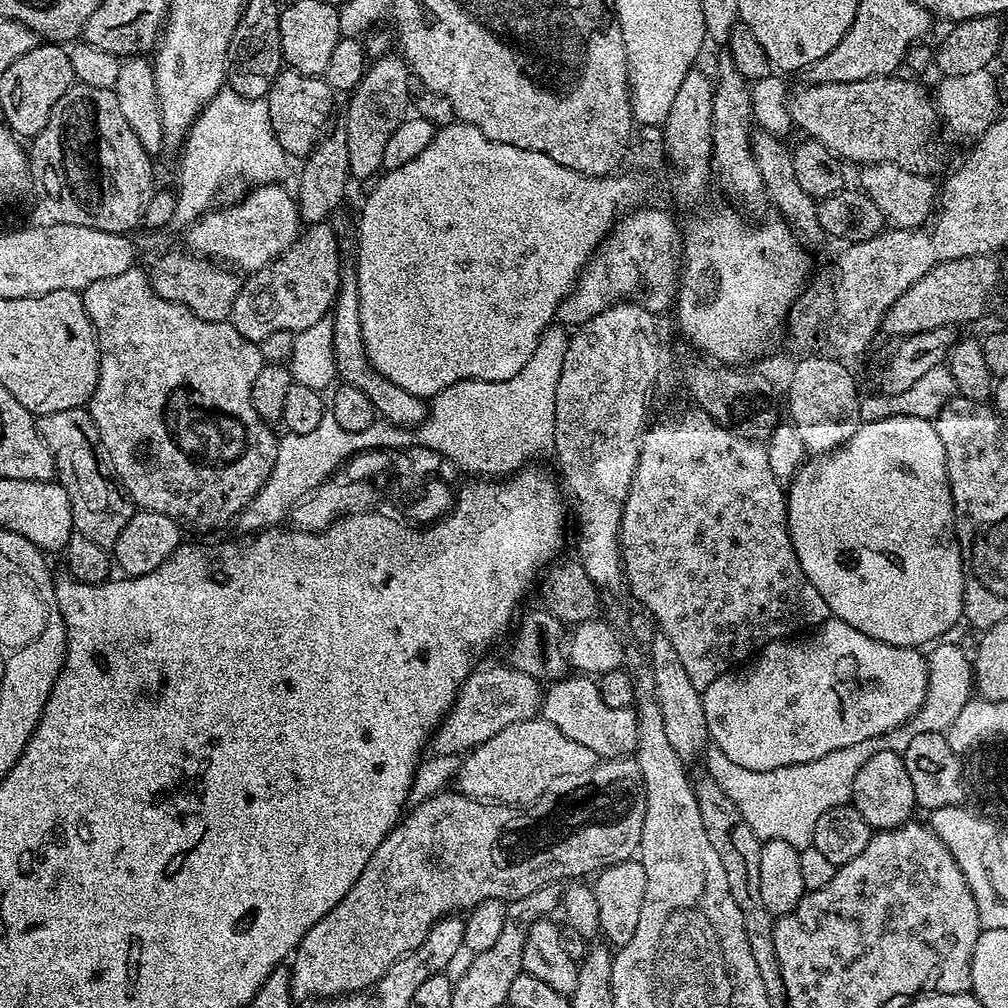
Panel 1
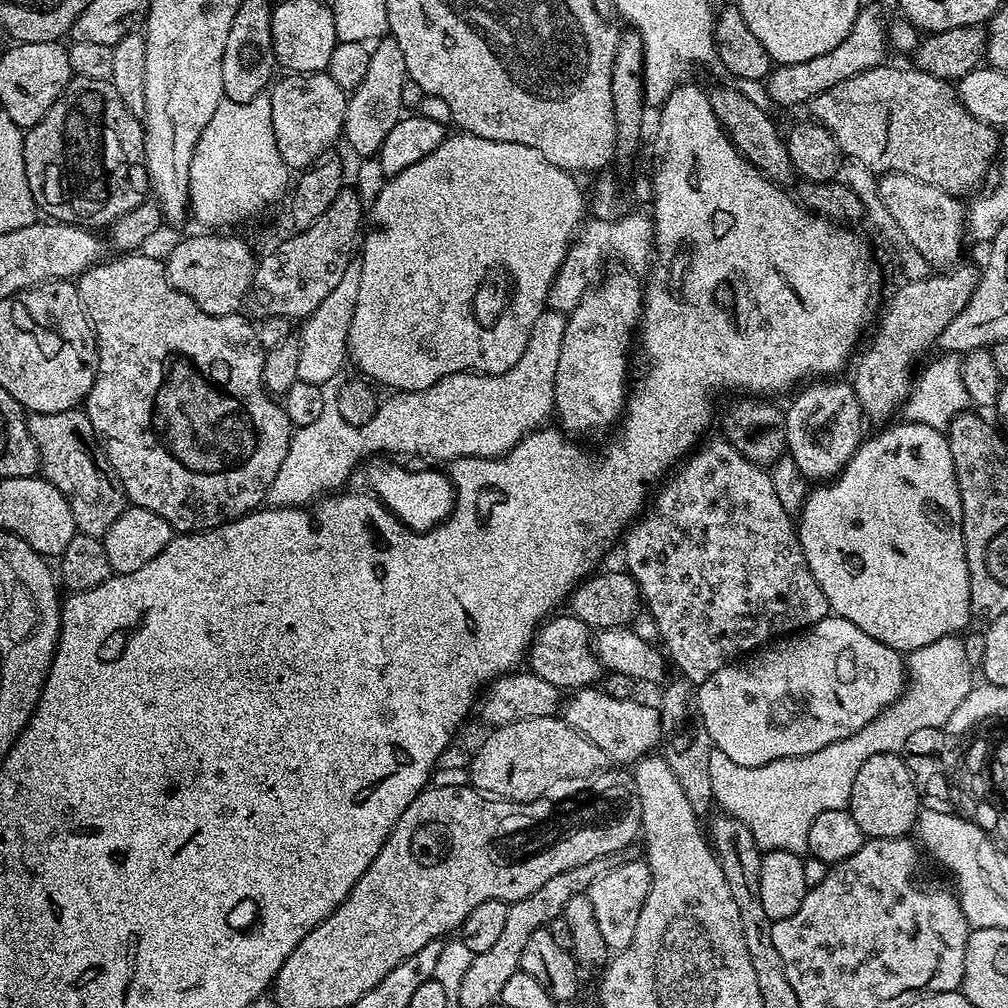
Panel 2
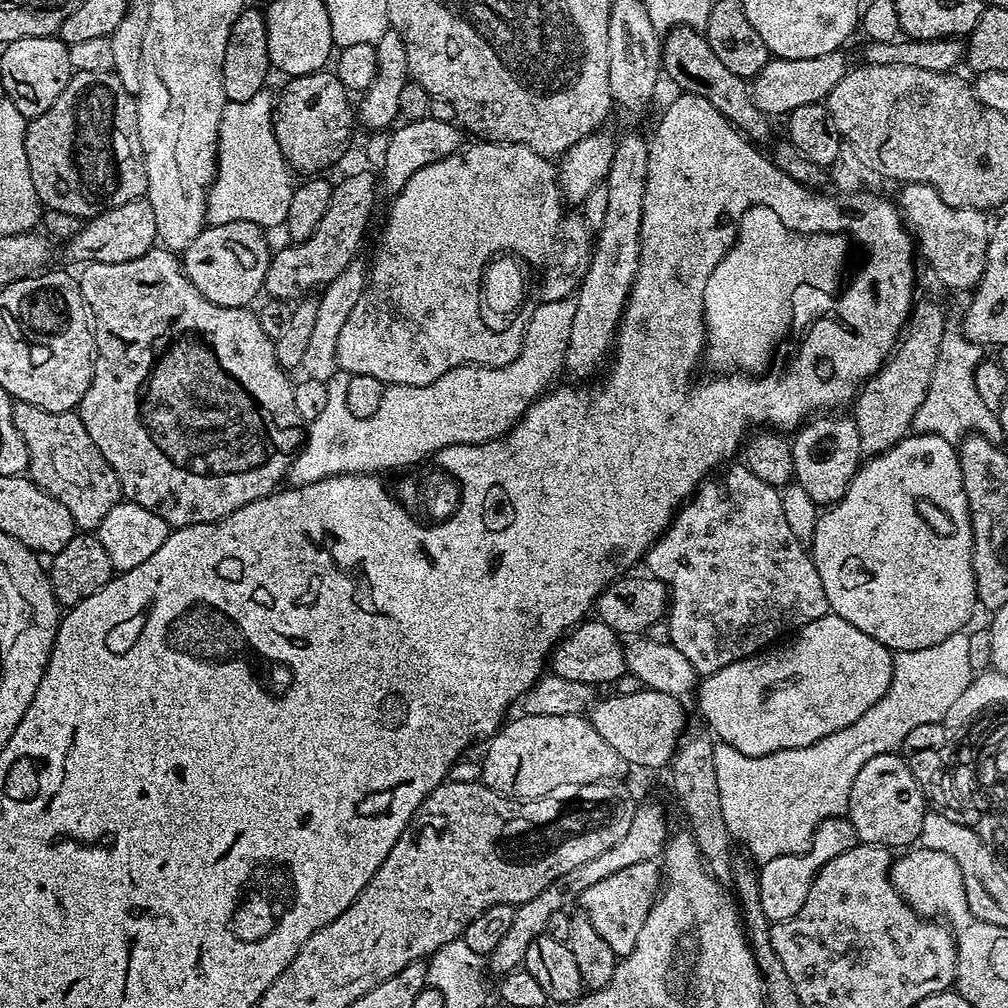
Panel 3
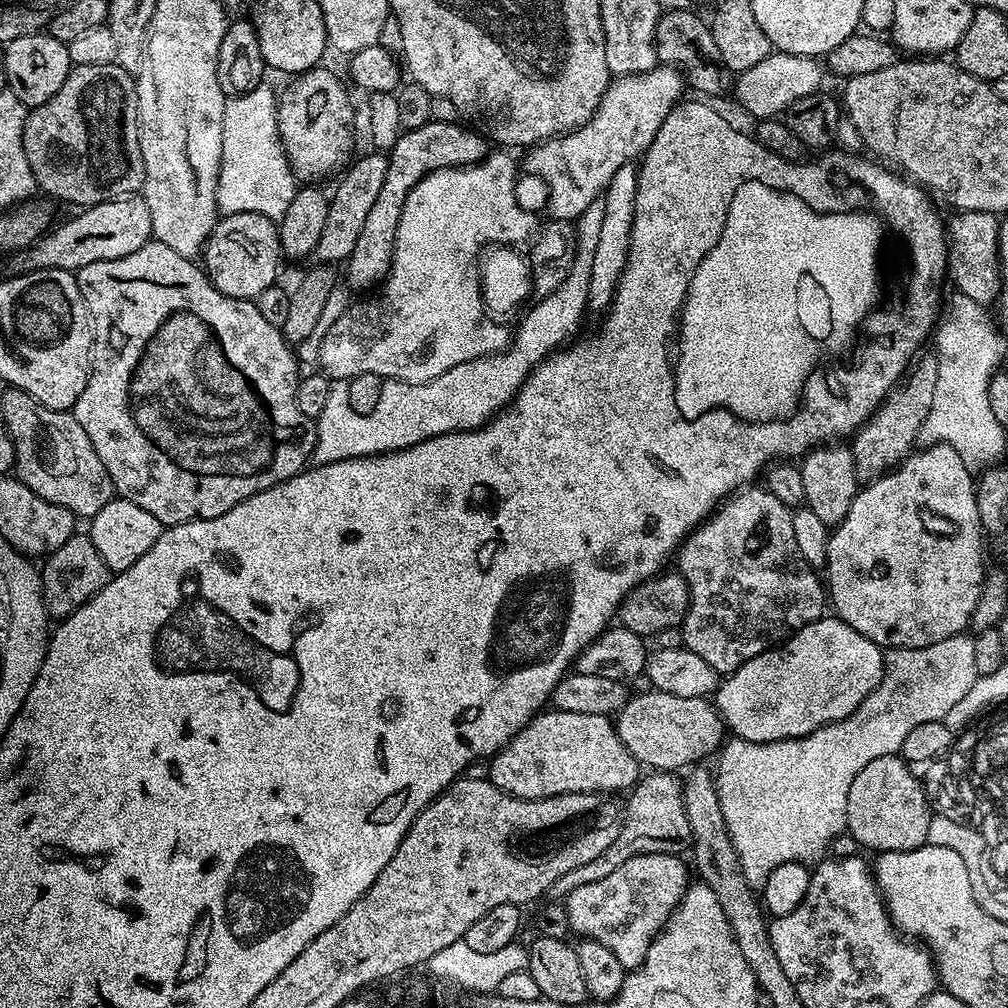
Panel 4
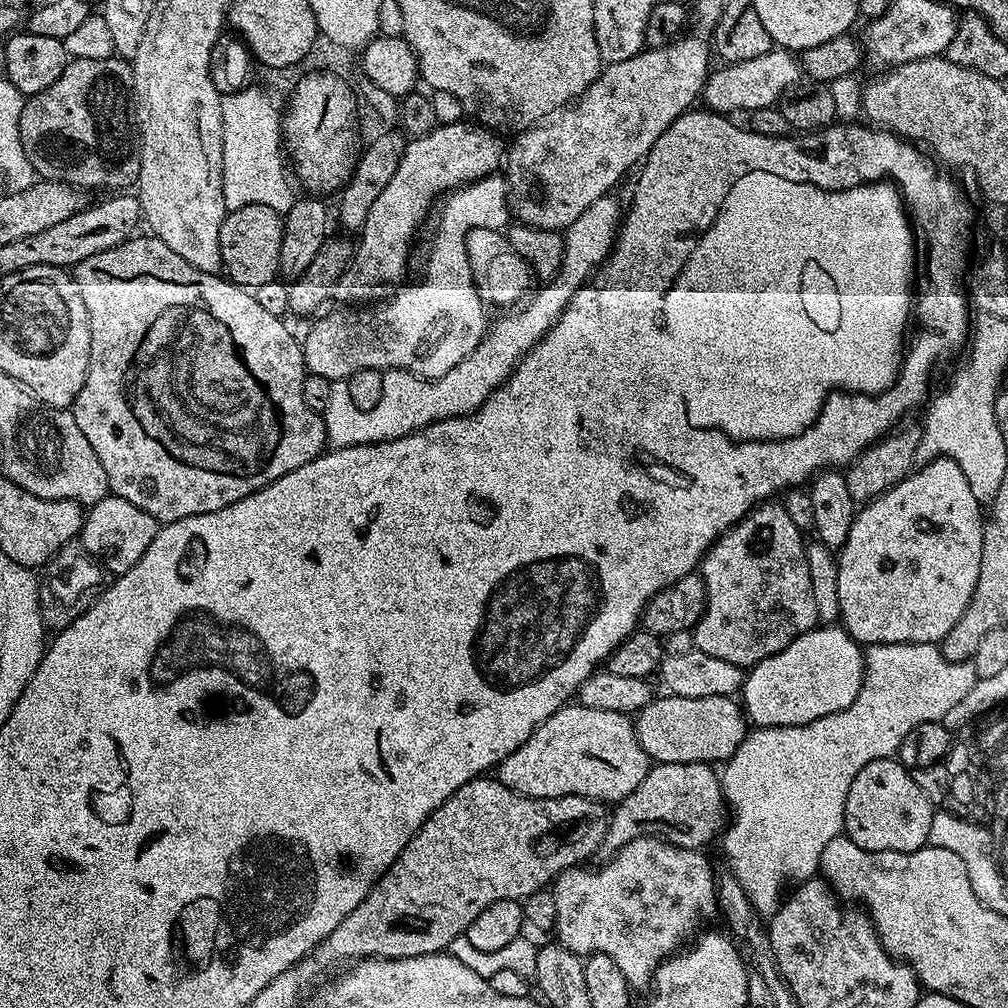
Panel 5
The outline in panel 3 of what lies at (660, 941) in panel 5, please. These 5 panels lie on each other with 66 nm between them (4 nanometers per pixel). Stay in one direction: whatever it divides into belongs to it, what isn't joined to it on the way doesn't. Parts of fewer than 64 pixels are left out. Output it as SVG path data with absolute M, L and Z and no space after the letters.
M656 860L638 862L638 866L626 866L626 870L618 870L618 874L610 874L602 882L590 886L580 896L578 901L583 915L594 922L594 930L610 942L610 950L618 958L623 958L632 953L634 944L638 942L638 934L642 931L642 924L654 906L657 897L662 891L662 868Z

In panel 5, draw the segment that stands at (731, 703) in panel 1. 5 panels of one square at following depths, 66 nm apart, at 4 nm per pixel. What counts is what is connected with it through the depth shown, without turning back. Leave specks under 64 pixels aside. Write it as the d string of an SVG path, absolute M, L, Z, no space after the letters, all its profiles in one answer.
M817 626L794 638L794 642L786 646L786 650L778 650L778 654L770 654L770 658L762 658L762 662L747 669L742 689L744 714L756 728L809 724L818 718L826 718L826 714L846 710L846 706L850 706L854 698L858 698L861 688L864 687L865 675L866 652L856 643L856 639L849 632L845 632L843 627Z

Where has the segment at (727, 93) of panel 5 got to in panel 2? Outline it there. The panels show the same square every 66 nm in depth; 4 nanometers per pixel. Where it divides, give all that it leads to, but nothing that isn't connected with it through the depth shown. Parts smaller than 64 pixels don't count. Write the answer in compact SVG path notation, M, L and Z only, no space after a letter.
M861 7L850 34L846 34L846 38L842 38L842 42L838 42L834 50L818 54L818 58L810 58L806 62L773 67L766 80L768 96L784 108L792 108L795 104L807 105L814 97L830 90L830 86L838 86L838 82L846 82L846 78L854 78L854 74L881 67L885 63L884 52L886 53L887 48L885 17L880 17L876 8Z

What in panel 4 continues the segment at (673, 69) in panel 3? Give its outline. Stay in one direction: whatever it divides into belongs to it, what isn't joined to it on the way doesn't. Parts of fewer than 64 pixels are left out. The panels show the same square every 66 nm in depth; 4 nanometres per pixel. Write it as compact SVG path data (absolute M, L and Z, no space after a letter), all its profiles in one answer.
M681 6L661 11L654 30L656 59L664 66L678 66L679 71L686 77L687 87L691 91L693 88L694 91L701 92L696 93L701 97L720 96L727 88L729 91L733 87L733 77L719 61L718 46L714 46L709 21L686 8Z

